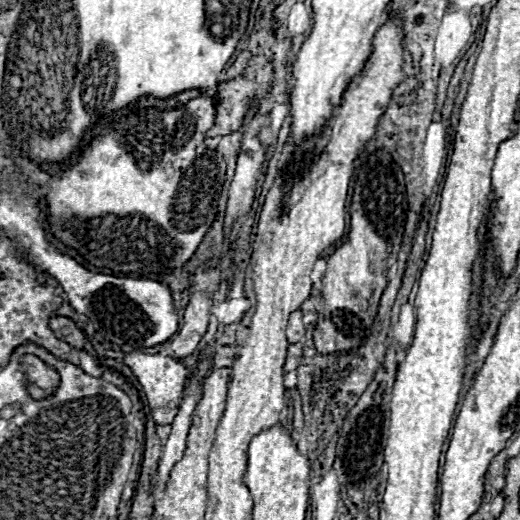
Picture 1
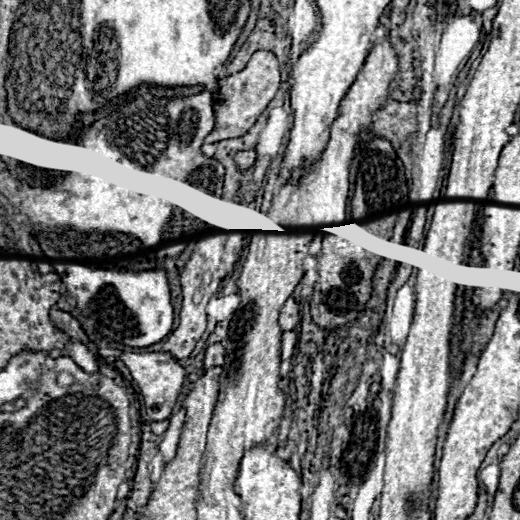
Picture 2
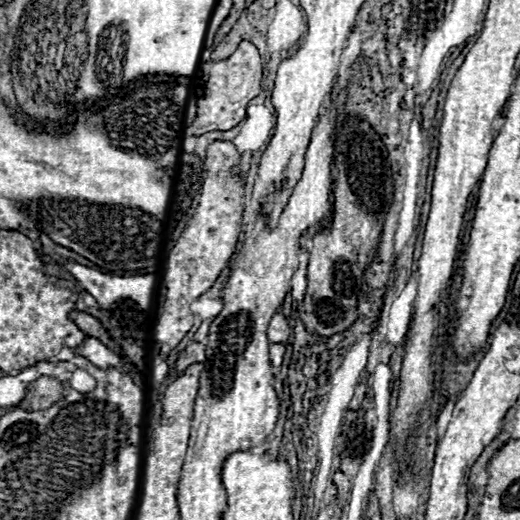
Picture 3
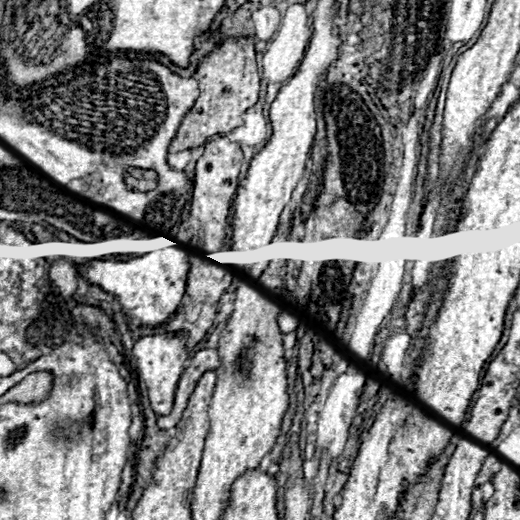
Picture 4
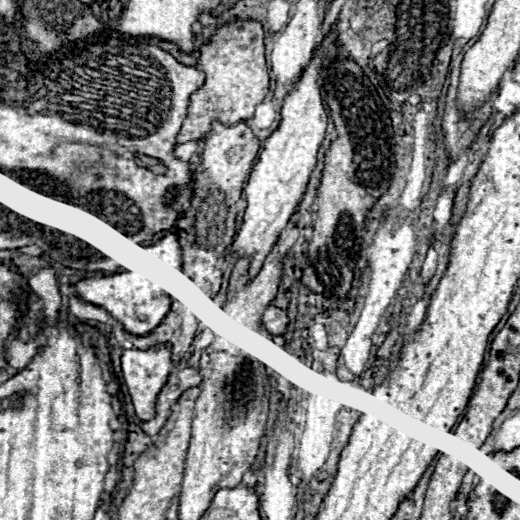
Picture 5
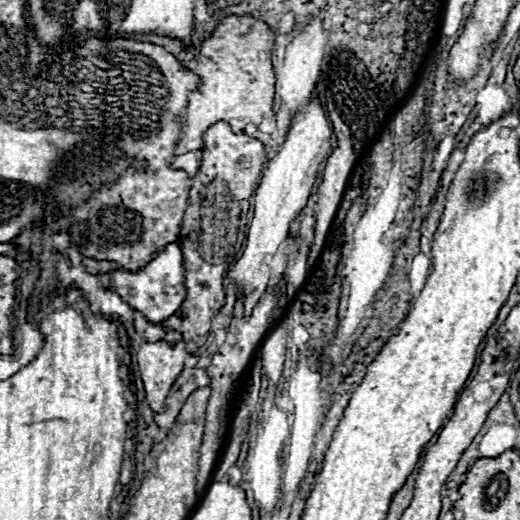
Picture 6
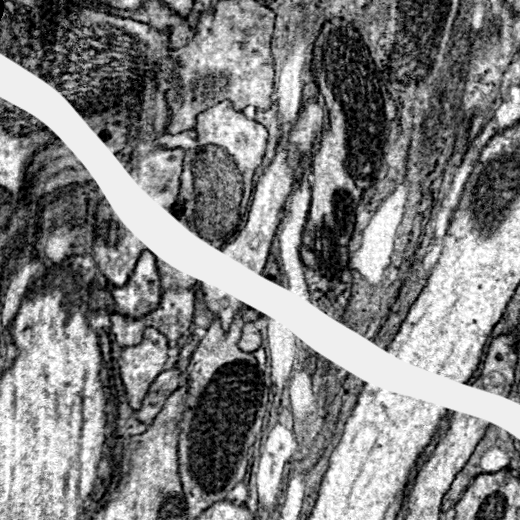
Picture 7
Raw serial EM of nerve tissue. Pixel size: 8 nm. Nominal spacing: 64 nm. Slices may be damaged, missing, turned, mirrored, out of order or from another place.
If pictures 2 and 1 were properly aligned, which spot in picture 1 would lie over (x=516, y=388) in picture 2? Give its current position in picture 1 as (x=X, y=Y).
(x=518, y=396)

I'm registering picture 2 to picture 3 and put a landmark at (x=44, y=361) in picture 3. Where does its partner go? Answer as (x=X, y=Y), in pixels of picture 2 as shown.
(x=29, y=356)

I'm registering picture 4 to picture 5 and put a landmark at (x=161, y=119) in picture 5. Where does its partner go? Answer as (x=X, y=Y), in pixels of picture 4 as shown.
(x=150, y=129)

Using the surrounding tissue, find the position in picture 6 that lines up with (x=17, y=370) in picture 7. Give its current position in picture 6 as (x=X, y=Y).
(x=35, y=360)

